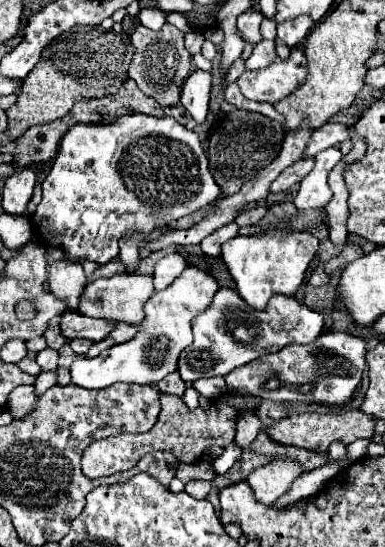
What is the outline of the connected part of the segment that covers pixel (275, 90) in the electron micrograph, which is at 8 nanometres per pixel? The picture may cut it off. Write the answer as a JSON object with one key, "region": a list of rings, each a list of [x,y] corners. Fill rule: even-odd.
{"region":[[[294,48],[288,60],[276,60],[264,70],[244,70],[236,84],[240,92],[254,102],[268,102],[274,104],[284,96],[292,94],[306,76],[306,58],[304,52]],[[300,60],[300,66],[294,62]]]}

